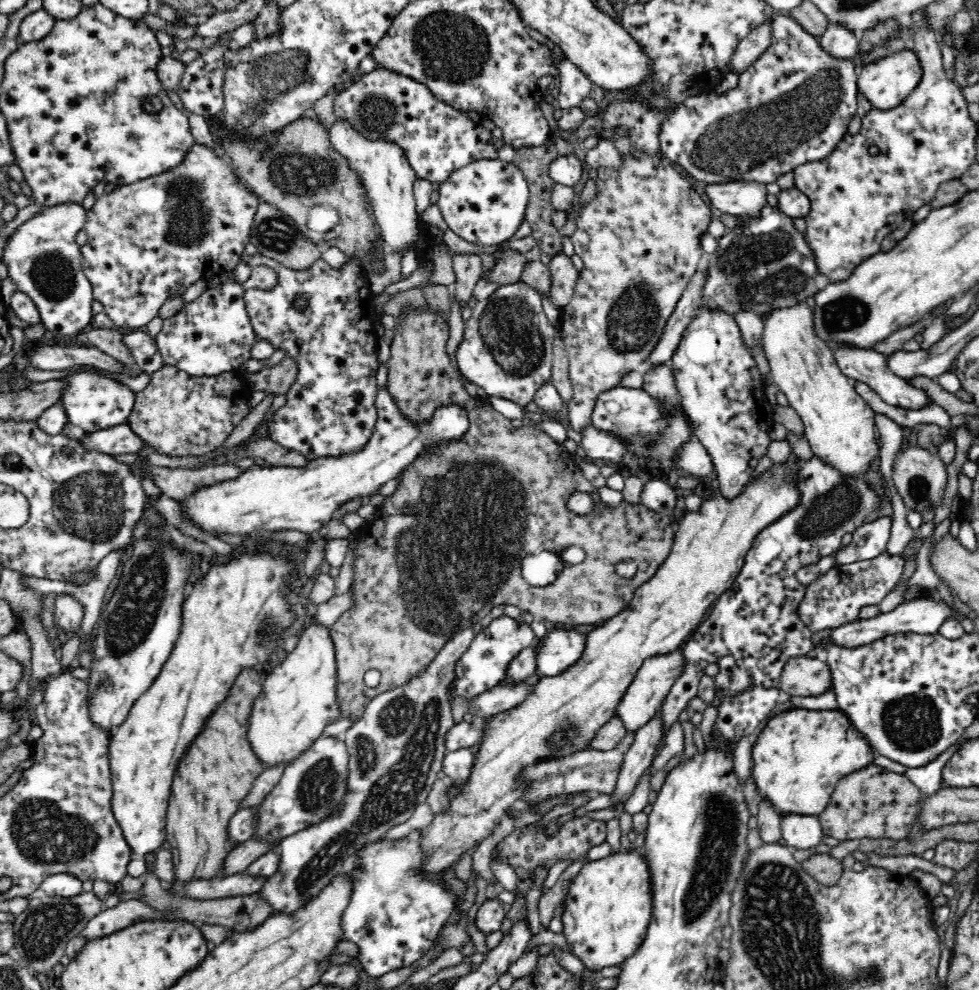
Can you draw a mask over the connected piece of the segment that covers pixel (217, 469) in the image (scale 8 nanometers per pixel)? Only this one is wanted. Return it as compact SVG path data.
M236 464L206 465L201 469L168 468L153 466L147 474L155 480L161 492L174 500L184 500L188 494L196 492L202 486L210 486L214 482L230 480L242 474L244 470Z

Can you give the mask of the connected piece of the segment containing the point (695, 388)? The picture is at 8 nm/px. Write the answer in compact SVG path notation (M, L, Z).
M701 310L698 317L690 321L683 332L678 348L670 360L679 396L679 408L692 425L692 433L706 447L712 457L714 470L719 480L719 491L726 498L734 498L742 492L746 482L752 478L762 454L766 454L770 436L769 425L774 422L774 408L770 406L764 392L766 385L762 380L756 361L740 337L740 327L736 319L724 312Z

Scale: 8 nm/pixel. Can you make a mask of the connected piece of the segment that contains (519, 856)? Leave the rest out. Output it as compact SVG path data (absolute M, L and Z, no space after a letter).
M586 815L582 818L566 821L558 834L551 838L544 836L544 830L540 829L536 833L534 823L522 826L522 828L515 827L512 833L497 845L497 849L514 867L519 878L531 878L534 867L538 864L547 864L550 867L552 864L556 864L558 860L578 858L584 852L588 852L592 846L598 846L602 842L606 842L606 822L594 820Z

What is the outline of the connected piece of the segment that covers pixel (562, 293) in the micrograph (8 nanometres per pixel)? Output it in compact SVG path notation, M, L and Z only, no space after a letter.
M558 252L551 257L547 267L551 272L551 296L552 303L557 308L566 307L574 294L574 284L578 280L578 269L572 259L563 252Z

